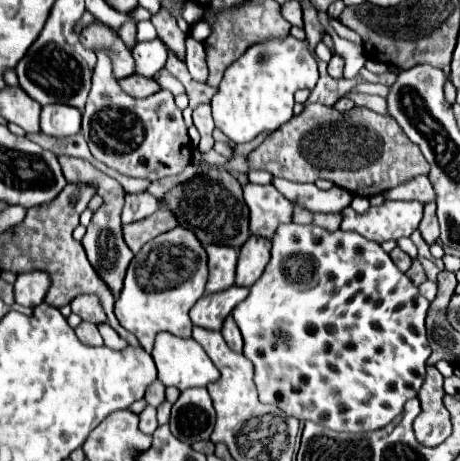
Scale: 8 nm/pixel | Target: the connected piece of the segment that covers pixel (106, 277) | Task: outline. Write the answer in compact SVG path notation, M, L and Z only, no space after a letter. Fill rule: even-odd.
M60 155L58 161L60 161L60 165L62 165L64 177L66 177L66 169L76 169L76 167L78 167L78 169L86 169L86 171L80 171L80 173L78 173L78 181L96 185L96 187L98 187L98 189L96 189L98 195L104 199L104 205L94 213L92 223L88 225L88 231L86 231L86 235L84 235L84 239L82 239L82 245L84 245L84 249L86 249L88 261L90 261L90 265L94 267L94 271L100 275L100 279L108 285L108 289L110 289L112 293L118 293L118 291L122 289L122 281L124 281L124 273L126 273L126 269L128 269L128 263L130 263L130 259L134 257L132 251L128 249L128 245L126 245L124 239L122 239L120 211L122 211L122 207L124 207L124 195L126 195L126 193L124 193L122 185L120 185L116 179L112 179L112 177L100 173L100 171L98 171L94 165L90 165L90 161L86 161L86 159ZM68 163L72 163L72 165L68 165ZM74 163L78 163L78 165L74 165Z

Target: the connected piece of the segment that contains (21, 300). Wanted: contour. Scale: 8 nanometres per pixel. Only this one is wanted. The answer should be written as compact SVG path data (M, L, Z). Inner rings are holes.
M42 271L18 275L14 283L14 301L22 307L36 307L44 301L48 287L50 287L50 277Z

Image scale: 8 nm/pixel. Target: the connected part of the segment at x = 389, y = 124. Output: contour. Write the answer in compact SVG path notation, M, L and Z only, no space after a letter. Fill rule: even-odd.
M308 103L300 115L292 117L286 125L270 133L266 141L248 155L248 161L250 169L266 169L274 177L282 177L294 183L314 183L316 179L328 179L334 185L362 197L378 195L416 175L428 175L430 171L420 147L406 137L406 133L392 117L374 113L364 107L354 107L346 113L340 113L334 107L320 103Z

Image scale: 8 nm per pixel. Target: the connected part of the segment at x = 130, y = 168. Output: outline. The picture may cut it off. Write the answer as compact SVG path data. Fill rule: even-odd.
M96 51L96 55L98 63L92 75L92 89L82 113L82 135L86 137L92 155L128 177L156 181L168 175L178 175L192 161L192 141L182 111L174 103L174 95L160 89L144 99L128 97L112 75L106 51Z

